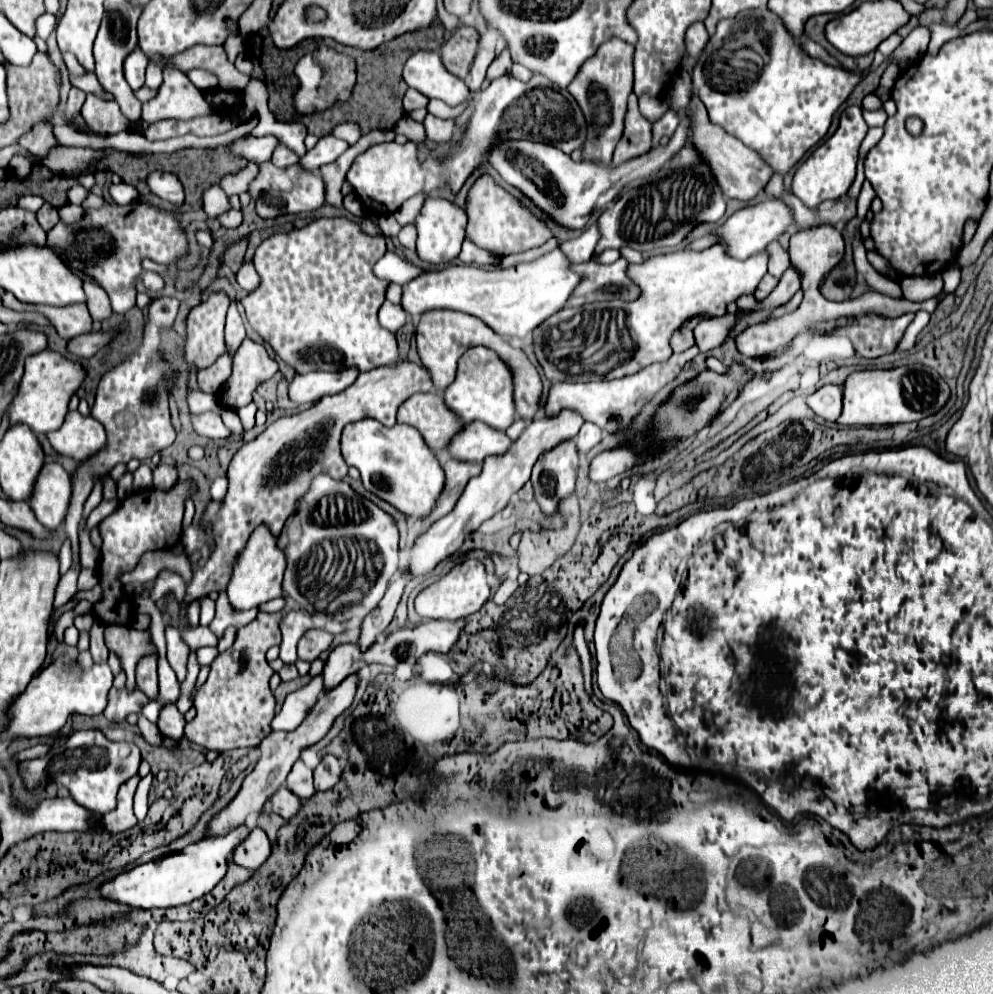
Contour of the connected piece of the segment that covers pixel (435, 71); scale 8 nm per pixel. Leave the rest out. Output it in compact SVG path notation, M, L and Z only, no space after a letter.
M414 52L404 64L402 78L410 88L422 92L428 98L438 98L450 106L464 102L470 94L468 86L444 68L440 52Z

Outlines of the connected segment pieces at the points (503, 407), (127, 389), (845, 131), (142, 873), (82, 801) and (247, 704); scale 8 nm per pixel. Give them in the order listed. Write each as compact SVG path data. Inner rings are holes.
M476 346L464 352L458 360L454 382L444 390L444 404L464 422L480 420L496 430L506 430L514 422L514 396L512 374L508 366L496 356L496 352Z
M170 296L156 298L150 304L150 318L144 328L144 344L128 360L106 372L98 384L96 400L92 406L92 418L96 418L104 426L108 434L108 442L104 450L96 452L92 458L82 460L78 468L72 472L72 498L66 514L66 534L72 540L74 562L78 562L78 526L82 522L82 508L94 486L94 478L110 472L118 462L130 462L132 458L150 460L154 452L168 448L176 438L168 410L168 390L170 390L168 376L172 374L172 368L166 362L162 362L158 356L160 350L158 332L174 324L178 306L180 302L176 298Z
M848 106L842 116L840 116L840 126L838 130L822 142L796 170L792 178L792 188L790 192L800 198L808 208L816 208L824 200L836 200L848 192L856 178L856 160L858 160L858 148L868 132L868 126L862 118L862 108L860 106Z
M240 826L226 836L204 838L196 844L186 846L180 852L136 866L136 870L132 868L128 872L122 872L100 886L100 896L134 908L170 908L190 904L212 892L212 888L224 878L226 860L228 856L232 856L232 850L240 844L248 830L248 826Z
M80 730L72 732L64 744L54 746L44 758L18 762L18 774L22 776L28 794L36 792L42 784L48 784L52 780L68 788L72 798L80 806L96 814L108 814L110 810L116 808L116 792L120 784L138 772L138 764L140 764L140 750L136 744L110 742L98 730Z
M260 612L256 620L238 630L234 646L218 654L218 658L212 662L208 680L204 682L202 688L196 690L192 702L196 708L196 716L184 726L184 738L188 742L222 754L232 748L258 746L272 732L270 722L276 714L274 712L276 700L268 688L268 680L274 674L274 670L266 662L266 650L270 646L280 644L282 640L278 628L280 620L282 612L276 614Z

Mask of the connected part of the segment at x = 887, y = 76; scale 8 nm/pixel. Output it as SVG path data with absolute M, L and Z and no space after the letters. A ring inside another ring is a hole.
M890 64L886 70L884 70L884 74L882 74L882 78L880 78L880 86L884 86L884 88L892 88L894 86L894 82L896 82L896 78L898 78L898 64Z

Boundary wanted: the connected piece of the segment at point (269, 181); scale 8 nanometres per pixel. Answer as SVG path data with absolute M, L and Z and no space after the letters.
M272 162L258 164L258 176L248 184L252 202L260 218L276 218L278 214L298 214L298 212L316 212L324 204L324 182L320 174L308 172L300 162L278 168Z

